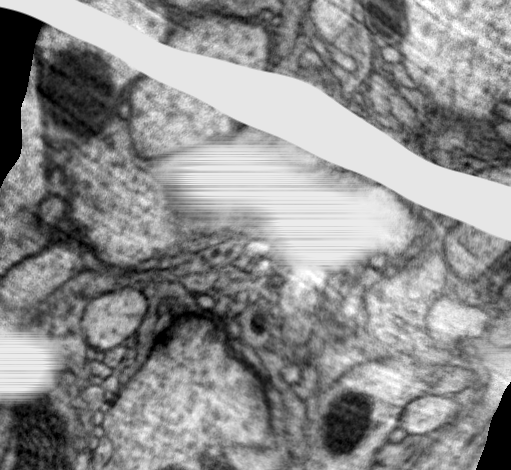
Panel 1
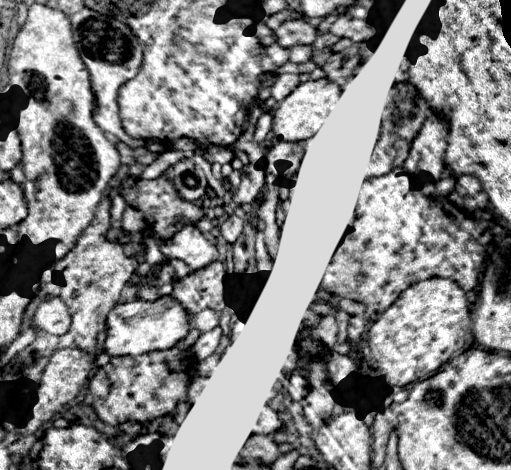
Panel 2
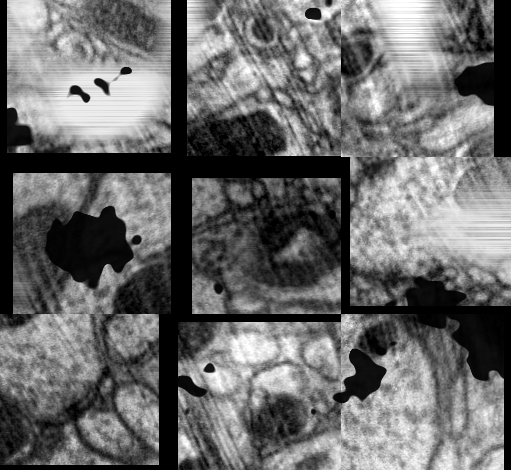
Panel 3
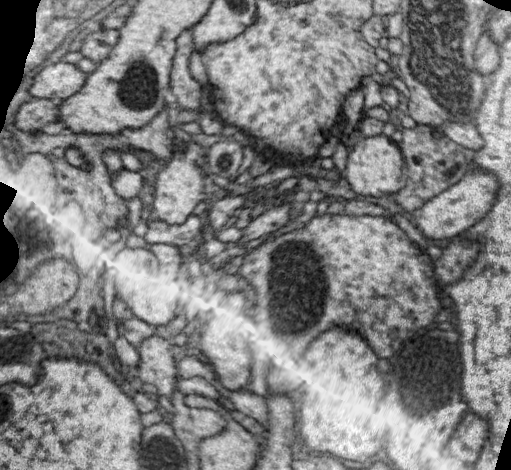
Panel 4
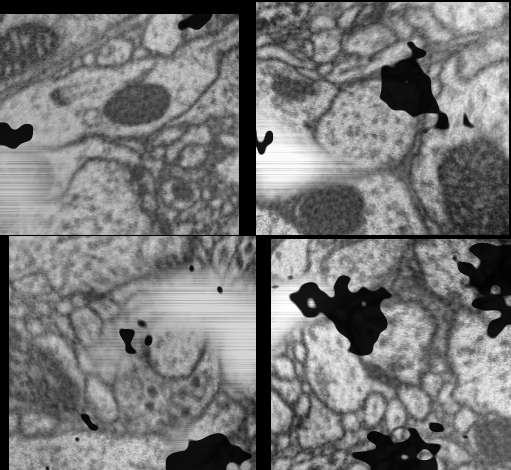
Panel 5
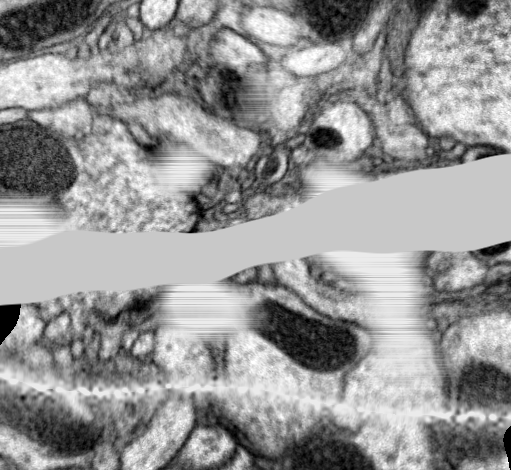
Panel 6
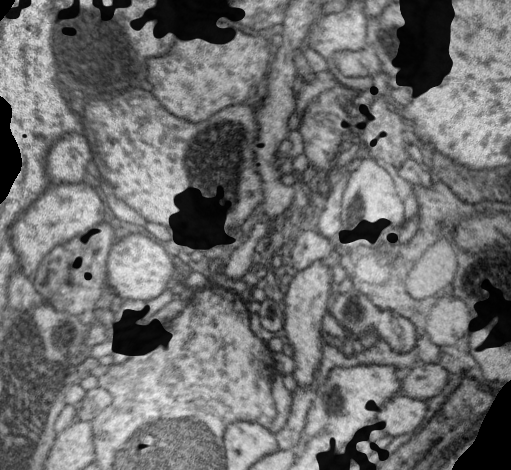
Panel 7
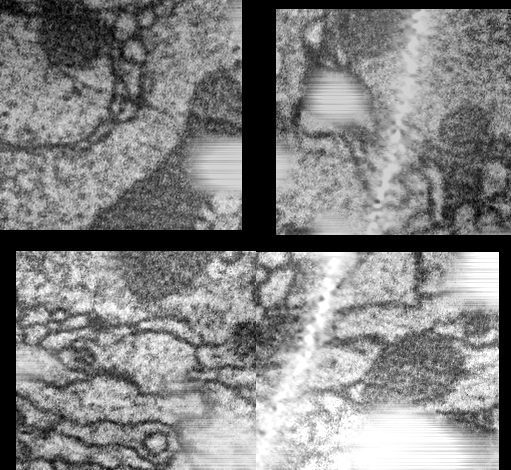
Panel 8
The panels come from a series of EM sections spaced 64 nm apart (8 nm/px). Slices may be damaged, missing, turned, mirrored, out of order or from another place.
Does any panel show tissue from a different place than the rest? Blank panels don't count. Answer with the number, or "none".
8

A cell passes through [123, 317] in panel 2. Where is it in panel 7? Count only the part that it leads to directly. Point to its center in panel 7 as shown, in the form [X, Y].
[368, 199]

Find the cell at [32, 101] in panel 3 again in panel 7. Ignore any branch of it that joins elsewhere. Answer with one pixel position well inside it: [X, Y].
[304, 305]

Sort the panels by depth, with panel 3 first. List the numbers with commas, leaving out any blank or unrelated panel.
3, 6, 7, 4, 1, 5, 2

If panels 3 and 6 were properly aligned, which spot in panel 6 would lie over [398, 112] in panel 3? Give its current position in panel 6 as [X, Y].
[433, 285]

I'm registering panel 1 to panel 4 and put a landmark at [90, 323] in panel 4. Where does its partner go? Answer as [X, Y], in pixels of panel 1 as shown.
[450, 153]

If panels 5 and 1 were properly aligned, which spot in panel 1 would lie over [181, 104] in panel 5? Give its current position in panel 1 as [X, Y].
[357, 374]

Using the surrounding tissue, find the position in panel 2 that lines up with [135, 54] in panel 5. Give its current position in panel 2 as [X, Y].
[17, 167]

